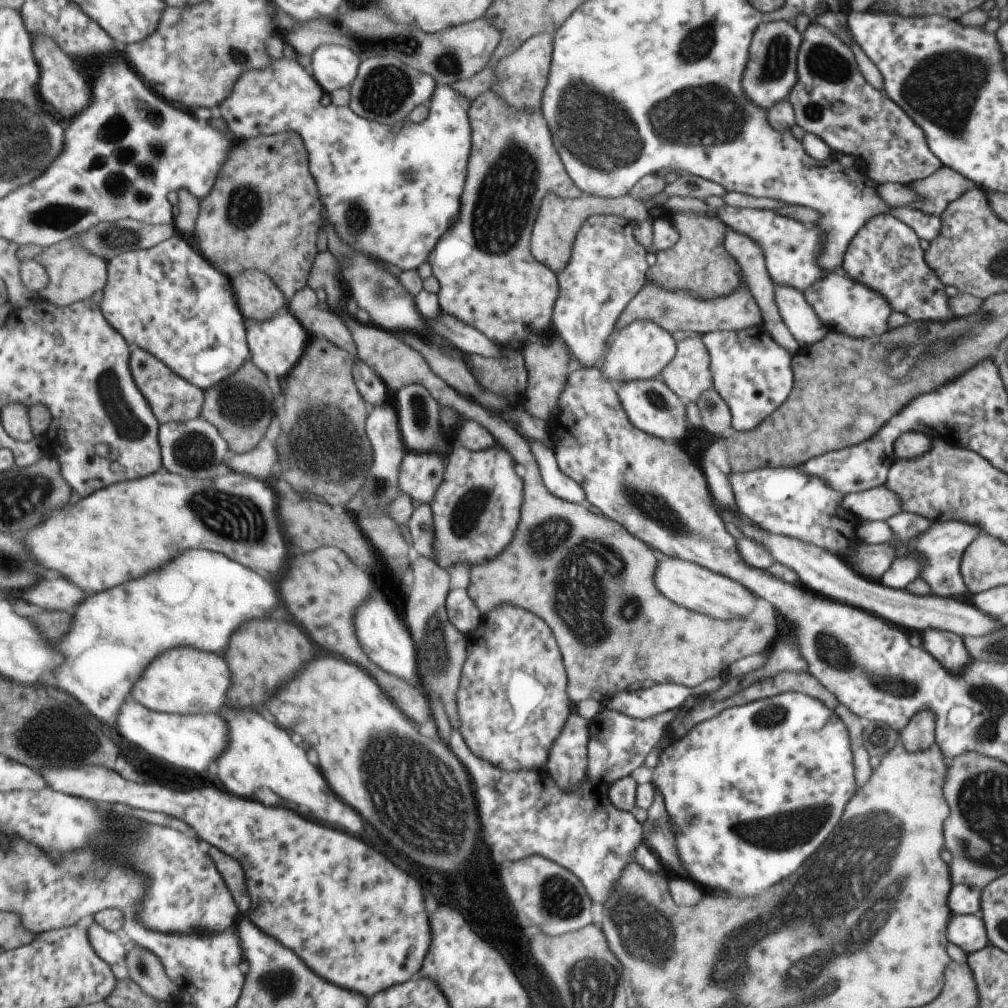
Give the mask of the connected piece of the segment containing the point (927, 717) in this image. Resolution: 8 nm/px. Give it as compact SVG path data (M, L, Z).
M921 709L900 730L900 737L904 749L910 754L925 750L934 742L934 714L929 709Z

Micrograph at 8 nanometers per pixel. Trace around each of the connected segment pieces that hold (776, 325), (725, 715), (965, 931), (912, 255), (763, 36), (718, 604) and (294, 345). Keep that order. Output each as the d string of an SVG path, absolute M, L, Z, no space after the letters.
M726 228L724 236L724 247L729 255L736 261L740 267L740 272L743 274L743 284L748 287L755 304L759 307L762 316L762 326L768 331L768 334L777 343L777 346L783 347L785 352L788 352L791 357L794 357L799 352L797 341L791 336L787 327L783 324L779 313L777 312L776 302L773 298L773 282L767 274L764 258L758 246L755 246L746 236Z
M789 691L725 709L717 716L692 726L681 738L673 740L658 754L648 783L655 791L659 791L663 799L665 810L674 828L676 851L687 876L693 882L697 882L704 891L721 888L723 892L733 896L753 896L757 892L763 892L765 886L769 888L771 884L787 878L803 864L805 858L817 850L831 830L837 827L845 804L855 794L855 781L855 764L852 762L850 740L841 719L820 699Z
M953 915L948 922L947 935L949 942L959 946L968 955L983 949L987 944L985 926L982 918L975 915Z
M888 214L872 217L861 226L852 238L851 244L845 249L842 256L841 271L851 278L879 291L889 302L895 312L901 312L912 321L929 321L931 323L945 323L957 318L947 306L947 296L941 292L941 282L936 273L924 261L923 251L917 241L918 236L902 222Z
M787 21L765 22L757 26L749 45L749 60L741 86L749 102L767 110L774 102L787 98L796 84L796 57L799 56L799 32Z
M668 557L667 560L659 562L654 573L654 582L661 593L680 607L697 611L714 619L732 621L750 618L749 614L756 606L752 591L741 586L741 583L684 559Z
M288 310L279 312L271 320L256 322L256 325L248 332L251 359L262 371L275 377L276 380L285 379L304 355L311 338L311 334L296 315Z

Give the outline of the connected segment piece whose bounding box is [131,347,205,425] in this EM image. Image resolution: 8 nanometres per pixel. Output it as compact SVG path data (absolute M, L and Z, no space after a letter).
M132 347L131 365L137 386L148 399L161 425L170 422L185 422L200 416L205 402L204 390L201 387L181 378L176 371L161 362L160 358L141 347Z

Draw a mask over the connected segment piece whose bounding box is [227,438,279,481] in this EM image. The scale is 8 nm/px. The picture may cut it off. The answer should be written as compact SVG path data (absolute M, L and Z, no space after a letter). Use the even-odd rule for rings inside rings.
M265 438L255 449L242 455L235 454L232 459L228 458L227 463L233 471L266 481L270 476L277 475L279 467L277 450L275 443L270 443Z

